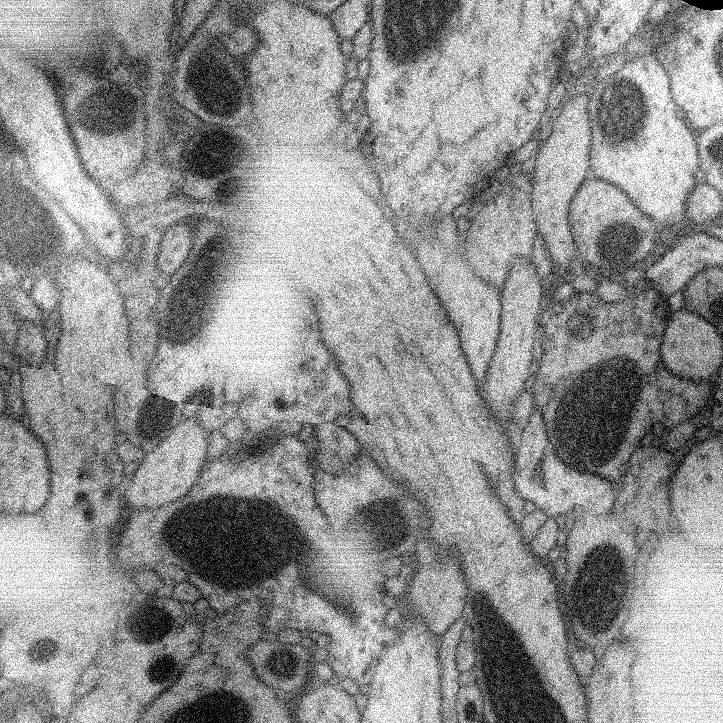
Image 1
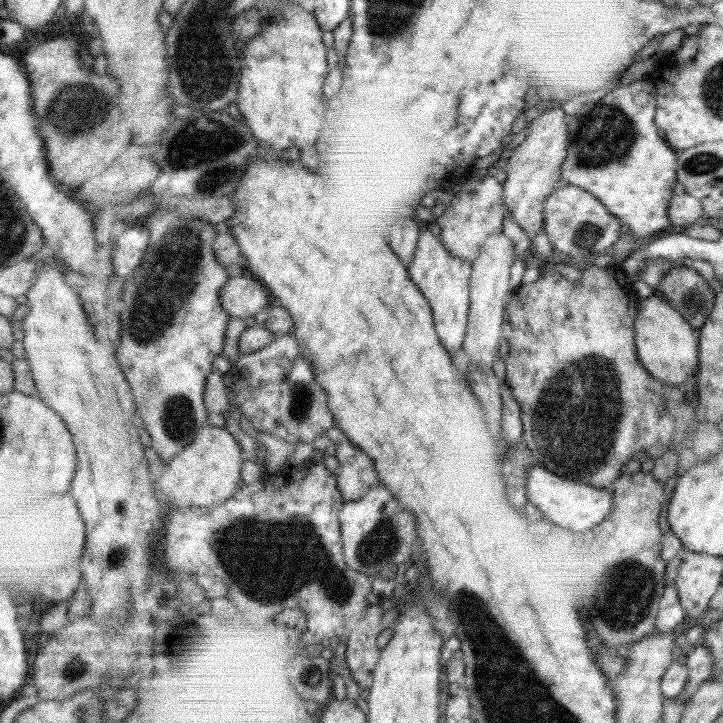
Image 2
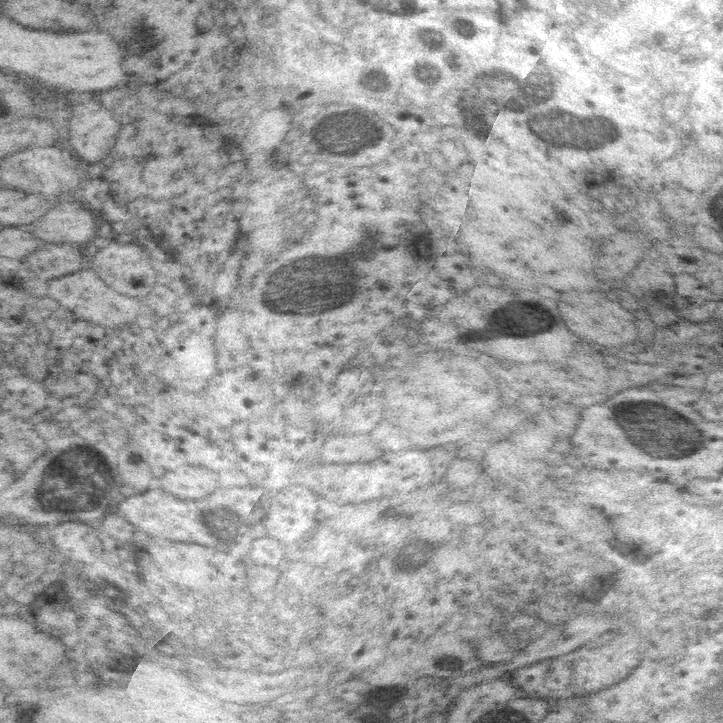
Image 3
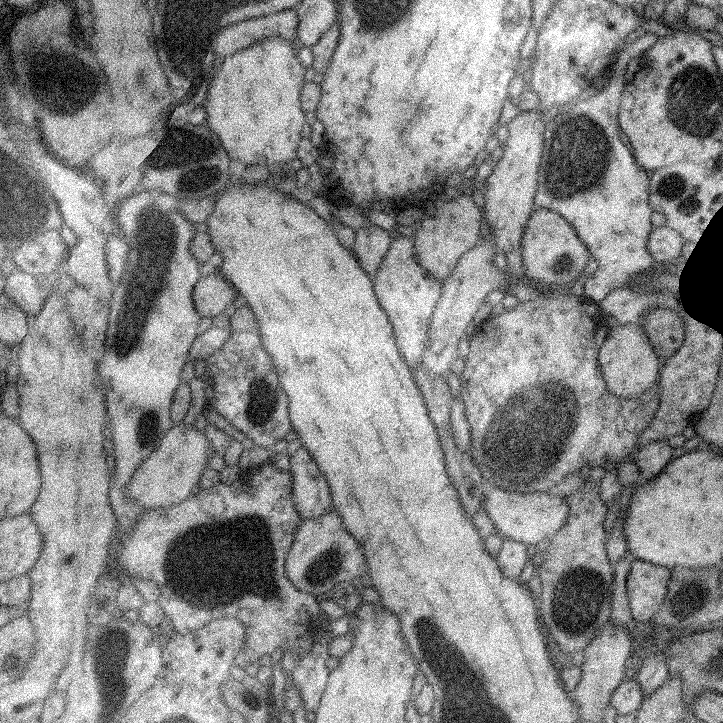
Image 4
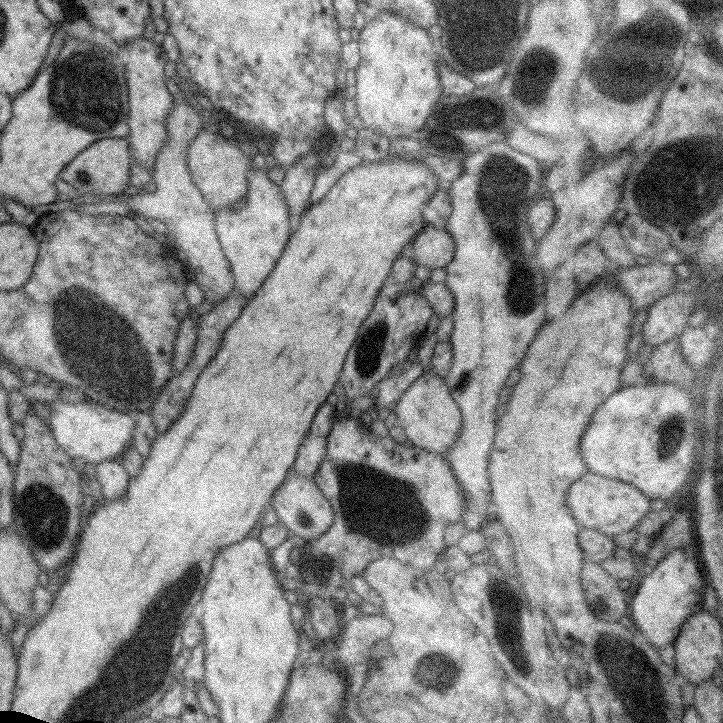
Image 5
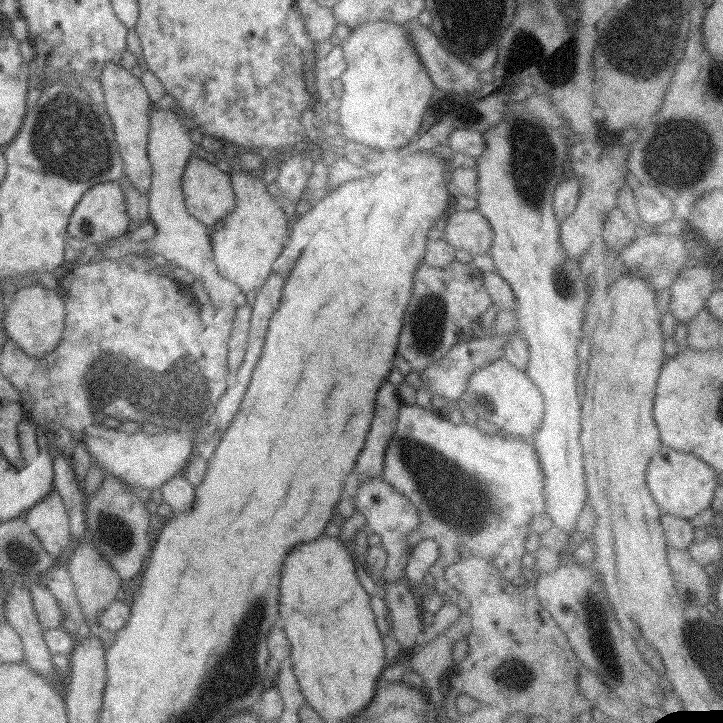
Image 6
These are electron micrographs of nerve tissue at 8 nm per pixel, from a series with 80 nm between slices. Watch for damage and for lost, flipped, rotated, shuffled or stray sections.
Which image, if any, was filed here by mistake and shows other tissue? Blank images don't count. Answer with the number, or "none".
3

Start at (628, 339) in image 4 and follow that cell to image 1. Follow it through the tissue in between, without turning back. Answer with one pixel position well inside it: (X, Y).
(691, 349)

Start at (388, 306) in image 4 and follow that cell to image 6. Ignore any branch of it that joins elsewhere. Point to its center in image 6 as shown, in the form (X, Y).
(247, 243)

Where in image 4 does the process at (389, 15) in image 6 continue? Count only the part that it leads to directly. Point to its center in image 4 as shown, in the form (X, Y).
(283, 25)

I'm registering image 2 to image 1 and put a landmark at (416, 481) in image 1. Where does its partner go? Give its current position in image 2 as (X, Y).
(421, 485)

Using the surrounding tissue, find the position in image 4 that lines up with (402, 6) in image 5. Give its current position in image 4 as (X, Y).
(259, 42)

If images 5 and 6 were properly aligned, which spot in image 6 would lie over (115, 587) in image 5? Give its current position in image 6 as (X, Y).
(194, 600)

